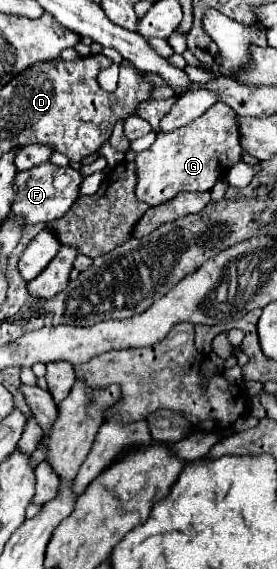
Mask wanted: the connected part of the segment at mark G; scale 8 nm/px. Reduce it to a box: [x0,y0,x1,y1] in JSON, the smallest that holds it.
[134,102,242,206]

